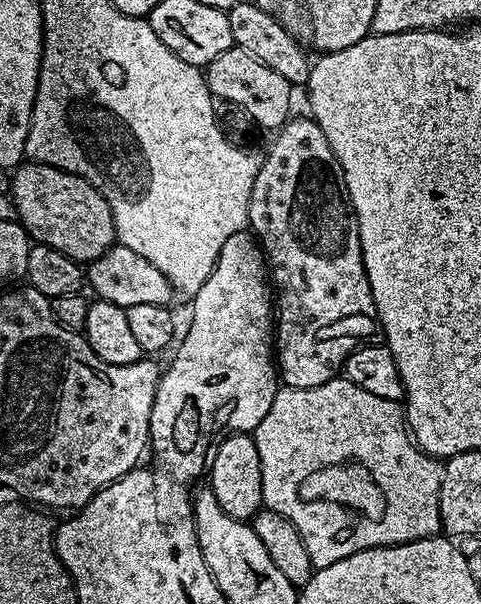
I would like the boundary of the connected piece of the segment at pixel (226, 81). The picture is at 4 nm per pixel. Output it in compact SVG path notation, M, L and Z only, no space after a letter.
M233 47L217 59L213 59L205 67L207 79L207 90L211 92L212 98L237 103L237 107L245 107L249 115L253 115L256 125L260 130L271 129L278 131L287 124L292 116L291 110L291 86L277 71L269 71L265 63L261 63L253 55L249 55L243 49Z

